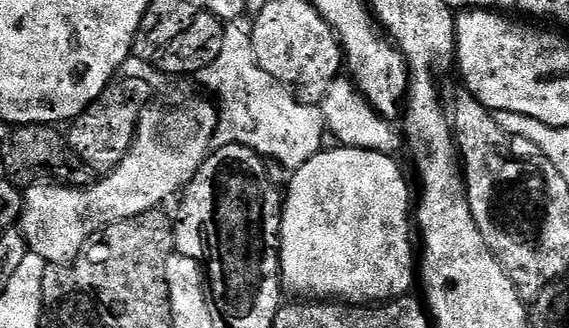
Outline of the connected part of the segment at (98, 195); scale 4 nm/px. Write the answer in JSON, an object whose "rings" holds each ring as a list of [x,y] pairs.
{"rings":[[[172,90],[161,98],[153,97],[140,111],[136,134],[132,137],[132,147],[128,154],[113,170],[107,171],[101,177],[104,178],[101,182],[99,179],[87,188],[63,184],[37,184],[27,187],[23,191],[24,213],[20,216],[18,226],[28,241],[29,251],[42,256],[42,260],[49,264],[70,264],[88,245],[93,234],[100,233],[118,220],[130,220],[130,216],[163,207],[163,202],[171,194],[179,195],[209,155],[216,135],[217,107],[203,93],[200,94],[195,94],[192,90]]]}

